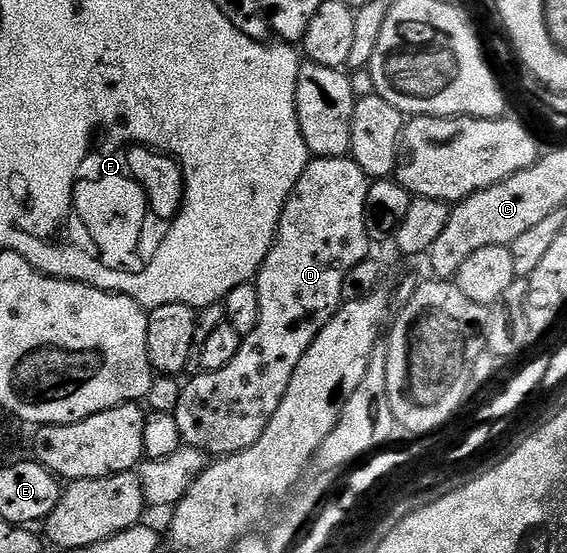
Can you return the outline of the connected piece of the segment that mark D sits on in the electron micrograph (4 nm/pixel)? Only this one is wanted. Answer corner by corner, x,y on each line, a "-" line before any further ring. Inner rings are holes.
352,158
310,159
295,190
291,190
287,198
275,242
255,277
259,290
259,326
242,339
239,354
235,354
234,360
227,362
223,370
194,375
190,384
186,383
181,389
178,406
172,415
177,419
179,434
186,445
208,453
210,457
220,458
247,450
259,442
263,430
267,430
267,422
271,422
275,410
279,410
287,386
291,386
291,374
295,374
299,358
307,354
319,330
331,322
341,307
343,282
351,266
359,266
359,262
370,255
371,241
365,221
370,183
370,177

